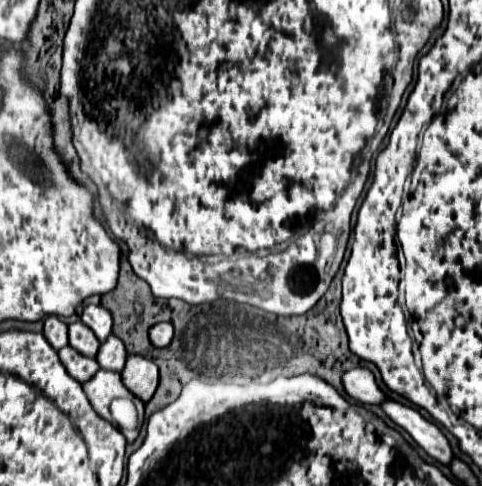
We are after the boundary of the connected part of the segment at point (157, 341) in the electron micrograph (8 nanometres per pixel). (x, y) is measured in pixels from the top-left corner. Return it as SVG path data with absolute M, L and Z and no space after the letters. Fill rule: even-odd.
M158 323L150 329L150 341L154 347L166 347L172 341L172 325L170 323Z

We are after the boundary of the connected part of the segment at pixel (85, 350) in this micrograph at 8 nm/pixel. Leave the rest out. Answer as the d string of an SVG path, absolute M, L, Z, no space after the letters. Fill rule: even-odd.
M76 321L68 327L68 337L70 337L70 345L76 351L80 351L86 357L96 357L100 341L96 339L96 335L82 321Z

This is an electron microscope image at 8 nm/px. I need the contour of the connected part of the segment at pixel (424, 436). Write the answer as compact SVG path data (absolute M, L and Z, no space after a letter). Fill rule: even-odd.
M384 401L380 405L384 409L384 413L396 423L400 425L404 431L410 433L410 437L438 463L442 465L450 465L450 461L454 459L452 447L448 443L448 439L444 437L444 433L430 421L426 421L416 409L406 407L398 401Z

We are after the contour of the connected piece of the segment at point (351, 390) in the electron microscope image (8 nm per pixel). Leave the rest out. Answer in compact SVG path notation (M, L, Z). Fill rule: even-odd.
M350 369L344 373L342 383L346 387L346 393L360 401L360 403L370 403L370 405L380 405L382 399L388 399L380 387L376 385L376 379L372 375L372 371L368 369Z

